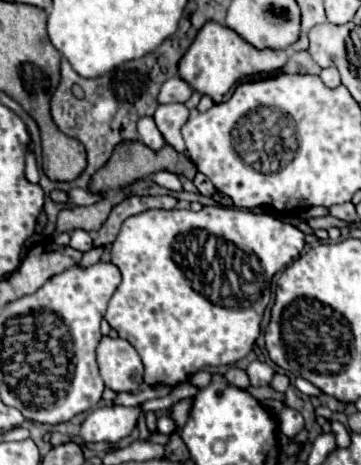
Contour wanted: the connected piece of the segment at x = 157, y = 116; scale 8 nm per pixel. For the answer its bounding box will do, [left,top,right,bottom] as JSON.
[154,104,190,152]

